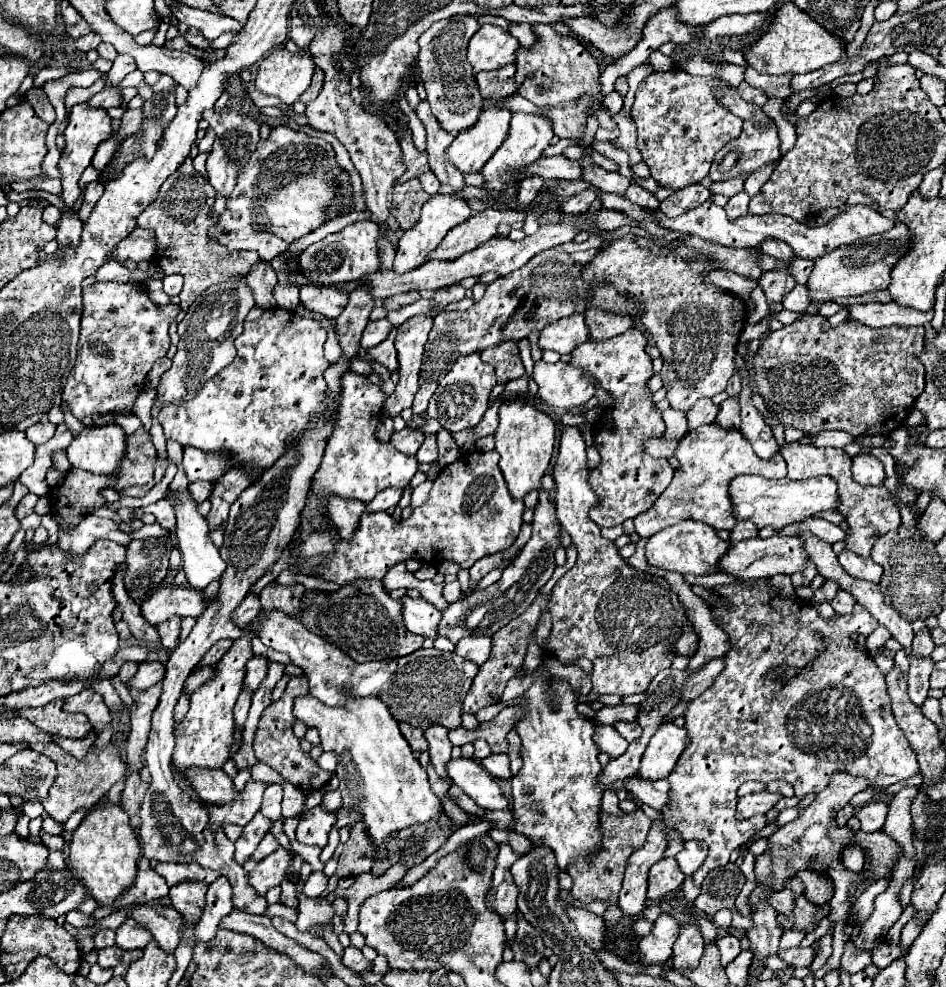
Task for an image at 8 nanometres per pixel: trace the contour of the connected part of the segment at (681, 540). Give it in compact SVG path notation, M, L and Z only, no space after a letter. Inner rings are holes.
M682 520L682 524L674 524L664 528L662 532L648 538L646 558L652 566L664 570L678 570L680 574L712 574L716 572L718 560L730 548L728 542L720 540L714 528L706 528L706 524L696 520Z

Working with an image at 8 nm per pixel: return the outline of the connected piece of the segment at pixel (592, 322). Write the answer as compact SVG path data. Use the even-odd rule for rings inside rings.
M588 308L584 312L584 320L592 342L604 342L634 328L634 320L630 316L624 316L620 312L606 312L600 308Z

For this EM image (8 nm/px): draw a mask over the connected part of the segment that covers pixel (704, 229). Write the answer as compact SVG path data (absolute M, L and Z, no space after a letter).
M706 200L706 204L700 204L698 208L684 212L678 218L668 218L668 216L662 216L662 212L658 212L658 220L662 220L662 224L666 224L666 228L680 232L682 236L694 234L694 236L702 236L702 240L710 240L714 244L734 244L734 248L760 246L762 240L766 240L766 238L778 238L778 240L784 240L786 244L790 244L798 258L810 258L810 260L816 260L842 244L850 244L854 240L872 236L878 232L886 232L894 226L894 220L882 216L880 212L872 210L870 206L848 206L844 212L840 212L836 218L832 218L828 224L824 224L820 228L808 228L782 214L762 214L762 216L746 214L746 216L740 216L738 220L728 220L724 208L716 206L710 200Z

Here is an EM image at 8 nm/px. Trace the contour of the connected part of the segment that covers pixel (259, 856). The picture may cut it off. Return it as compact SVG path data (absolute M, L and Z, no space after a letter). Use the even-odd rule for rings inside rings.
M268 832L266 836L264 836L264 840L260 842L260 846L252 852L252 856L250 856L250 860L254 860L254 862L260 862L260 860L264 860L266 856L270 856L272 852L276 852L280 848L280 844L278 844L278 840Z

